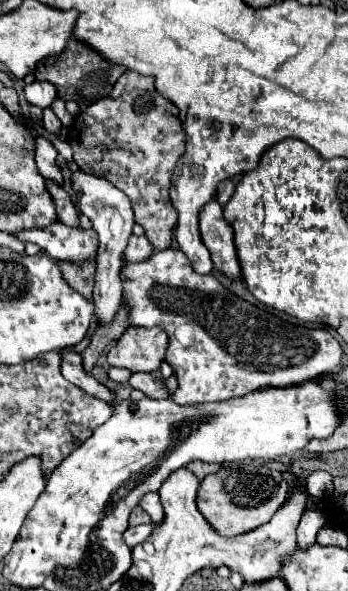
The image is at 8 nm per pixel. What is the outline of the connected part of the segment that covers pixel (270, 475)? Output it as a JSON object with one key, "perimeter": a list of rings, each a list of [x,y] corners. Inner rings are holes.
{"perimeter":[[[222,466],[216,474],[210,474],[202,480],[198,490],[198,508],[204,518],[216,528],[222,536],[238,536],[266,524],[274,512],[284,504],[290,490],[288,478],[266,466]]]}

